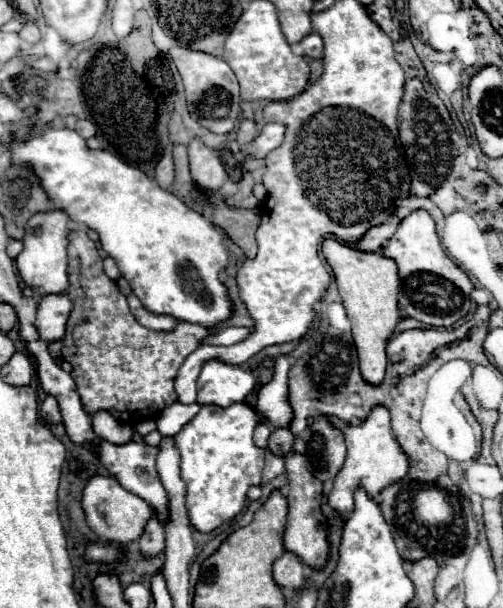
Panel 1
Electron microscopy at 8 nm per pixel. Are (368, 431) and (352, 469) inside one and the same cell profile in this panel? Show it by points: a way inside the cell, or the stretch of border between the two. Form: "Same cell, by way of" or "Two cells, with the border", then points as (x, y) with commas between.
Same cell, by way of (356, 473)

